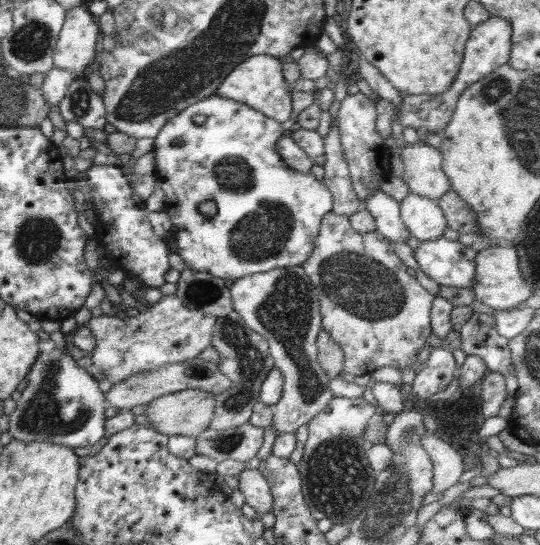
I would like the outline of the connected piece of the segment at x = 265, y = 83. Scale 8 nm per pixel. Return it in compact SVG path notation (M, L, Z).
M266 54L246 57L239 63L219 85L217 94L230 98L231 100L245 103L252 109L266 114L269 118L274 118L277 122L285 122L293 112L293 102L291 101L291 86L283 77L281 70L281 58L272 57Z

